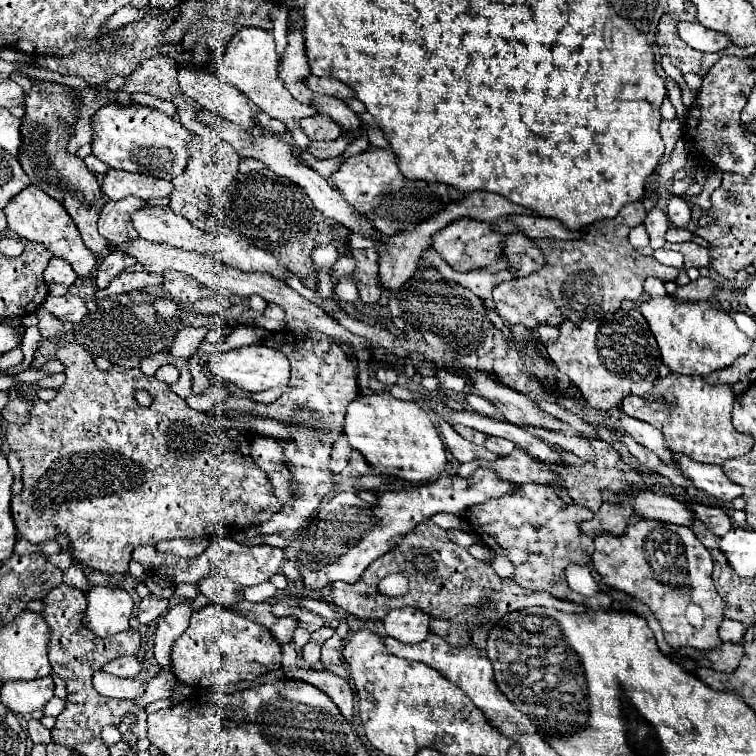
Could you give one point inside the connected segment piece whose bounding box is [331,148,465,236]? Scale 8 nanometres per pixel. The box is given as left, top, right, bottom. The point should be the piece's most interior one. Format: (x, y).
(371, 182)

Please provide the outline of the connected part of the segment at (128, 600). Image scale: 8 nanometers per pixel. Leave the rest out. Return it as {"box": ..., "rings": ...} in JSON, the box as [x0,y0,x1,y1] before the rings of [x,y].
{"box":[85,586,133,638],"rings":[[[93,586],[87,592],[85,622],[101,638],[129,630],[131,610],[133,598],[121,586]]]}

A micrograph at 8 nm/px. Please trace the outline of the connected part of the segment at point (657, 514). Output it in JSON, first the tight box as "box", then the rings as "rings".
{"box":[631,490,695,526],"rings":[[[651,490],[637,494],[631,504],[635,508],[635,514],[641,514],[651,520],[663,520],[685,526],[691,526],[695,522],[695,512],[689,508],[689,504],[671,496],[659,496]]]}

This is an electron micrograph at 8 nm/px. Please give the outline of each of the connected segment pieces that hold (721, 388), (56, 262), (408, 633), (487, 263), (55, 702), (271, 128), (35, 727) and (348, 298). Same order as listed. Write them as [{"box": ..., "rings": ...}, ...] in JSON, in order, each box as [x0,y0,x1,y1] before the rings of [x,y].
[{"box":[621,376,753,464],"rings":[[[683,376],[671,382],[675,390],[675,410],[667,410],[667,402],[647,402],[639,396],[627,396],[621,402],[621,410],[633,418],[649,422],[663,432],[665,444],[673,452],[687,454],[695,462],[723,464],[729,458],[745,456],[753,448],[753,436],[735,430],[731,422],[731,410],[735,392],[727,384],[707,384],[703,376]]]},{"box":[43,258,77,286],"rings":[[[51,258],[49,266],[45,268],[43,278],[45,278],[47,284],[49,284],[49,282],[59,282],[59,284],[71,286],[71,284],[75,282],[77,274],[73,272],[73,268],[71,268],[65,260],[61,260],[61,258]]]},{"box":[385,606,431,644],"rings":[[[405,606],[405,608],[397,608],[391,610],[385,618],[385,630],[389,636],[405,642],[405,644],[415,644],[425,640],[431,630],[429,630],[429,622],[431,616],[415,606]]]},{"box":[433,218,509,272],"rings":[[[459,218],[459,220],[453,220],[451,224],[447,224],[445,228],[441,228],[433,236],[433,248],[443,256],[443,260],[447,260],[459,272],[471,272],[477,268],[487,270],[487,272],[507,270],[509,262],[505,262],[505,258],[503,258],[503,246],[497,240],[493,240],[491,236],[493,234],[485,222],[477,222],[473,218]]]},{"box":[43,696,65,716],"rings":[[[55,696],[49,704],[43,706],[43,712],[45,712],[47,716],[59,716],[63,708],[65,708],[65,698],[57,698],[57,696]]]},{"box":[257,112,285,134],"rings":[[[257,112],[257,124],[263,130],[267,130],[267,132],[279,132],[279,134],[285,132],[285,124],[279,122],[279,120],[275,120],[275,118],[271,118],[271,116],[267,116],[265,112]]]},{"box":[27,720,51,744],"rings":[[[29,720],[27,722],[27,732],[29,732],[29,738],[35,742],[35,744],[39,744],[39,742],[43,742],[43,744],[49,744],[51,742],[51,732],[39,722],[39,720]]]},{"box":[335,274,359,302],"rings":[[[347,274],[339,280],[339,284],[335,286],[335,296],[339,302],[357,302],[359,300],[359,290],[357,290],[355,278],[351,274]]]}]

